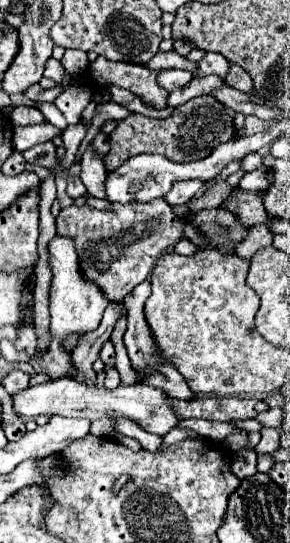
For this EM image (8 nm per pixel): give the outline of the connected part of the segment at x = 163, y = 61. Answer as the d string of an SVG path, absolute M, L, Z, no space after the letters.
M168 51L168 53L156 53L148 63L146 67L150 69L186 69L186 71L192 71L194 77L198 75L196 73L196 61L190 61L188 57L180 55L178 51Z

